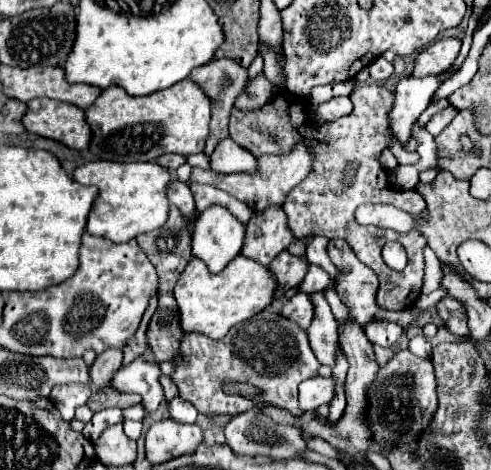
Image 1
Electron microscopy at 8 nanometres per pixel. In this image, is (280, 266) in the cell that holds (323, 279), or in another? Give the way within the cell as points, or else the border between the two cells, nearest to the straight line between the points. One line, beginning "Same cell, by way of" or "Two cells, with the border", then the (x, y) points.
Two cells, with the border (300, 285), (300, 283), (302, 283), (302, 281), (304, 280), (306, 273), (308, 272), (309, 264)

